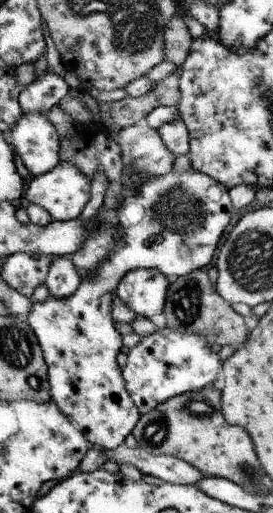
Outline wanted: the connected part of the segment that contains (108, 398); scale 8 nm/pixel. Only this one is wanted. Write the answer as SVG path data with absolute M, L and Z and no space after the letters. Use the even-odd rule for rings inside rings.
M192 170L180 174L171 171L164 176L146 180L144 186L138 192L128 194L117 209L118 242L112 248L110 256L102 262L102 266L82 278L80 286L72 296L62 299L49 297L44 302L31 302L32 306L26 318L37 335L49 367L50 395L53 396L51 400L56 402L62 414L66 414L77 429L82 430L92 447L112 450L125 444L124 440L133 433L142 416L133 398L130 398L129 392L124 388L125 378L122 378L122 370L116 362L116 356L122 348L122 335L114 327L112 319L112 300L116 288L121 284L122 278L134 270L158 270L166 278L175 279L212 263L218 240L234 214L228 192L226 187L210 176ZM186 242L188 252L182 254L180 248L184 248Z

